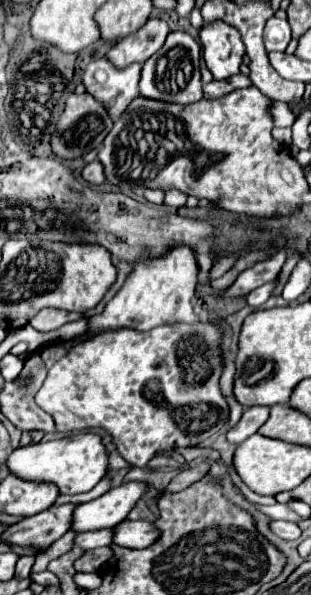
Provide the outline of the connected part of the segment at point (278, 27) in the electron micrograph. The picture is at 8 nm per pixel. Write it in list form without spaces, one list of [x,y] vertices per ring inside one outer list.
[[[272,16],[266,22],[263,40],[267,52],[284,52],[291,39],[291,28],[286,20]]]

